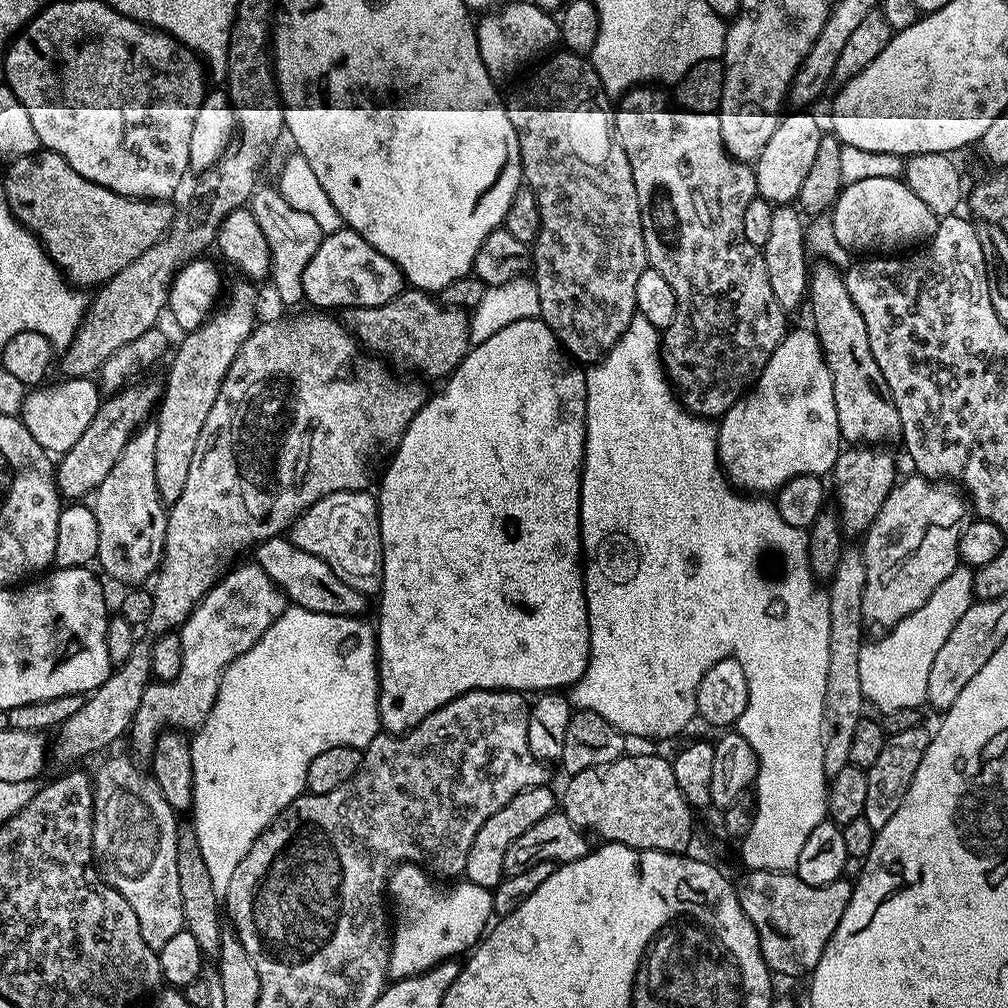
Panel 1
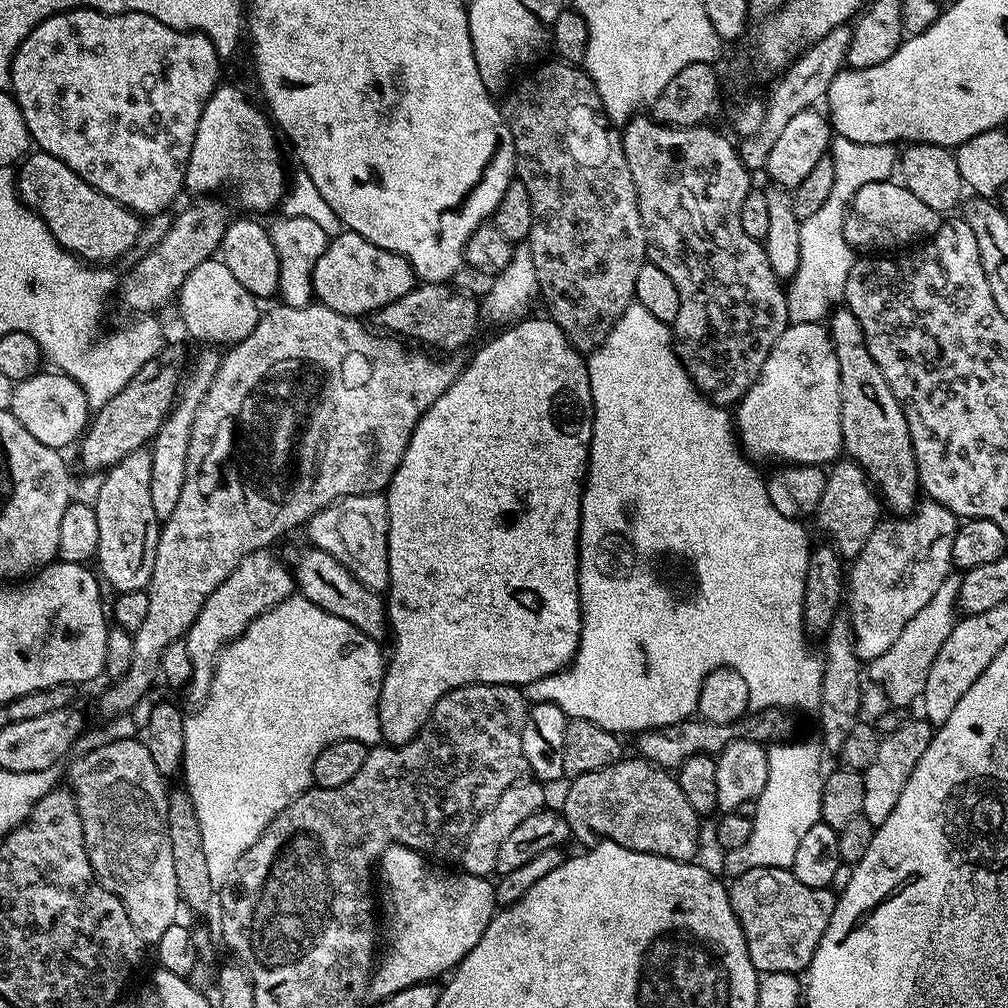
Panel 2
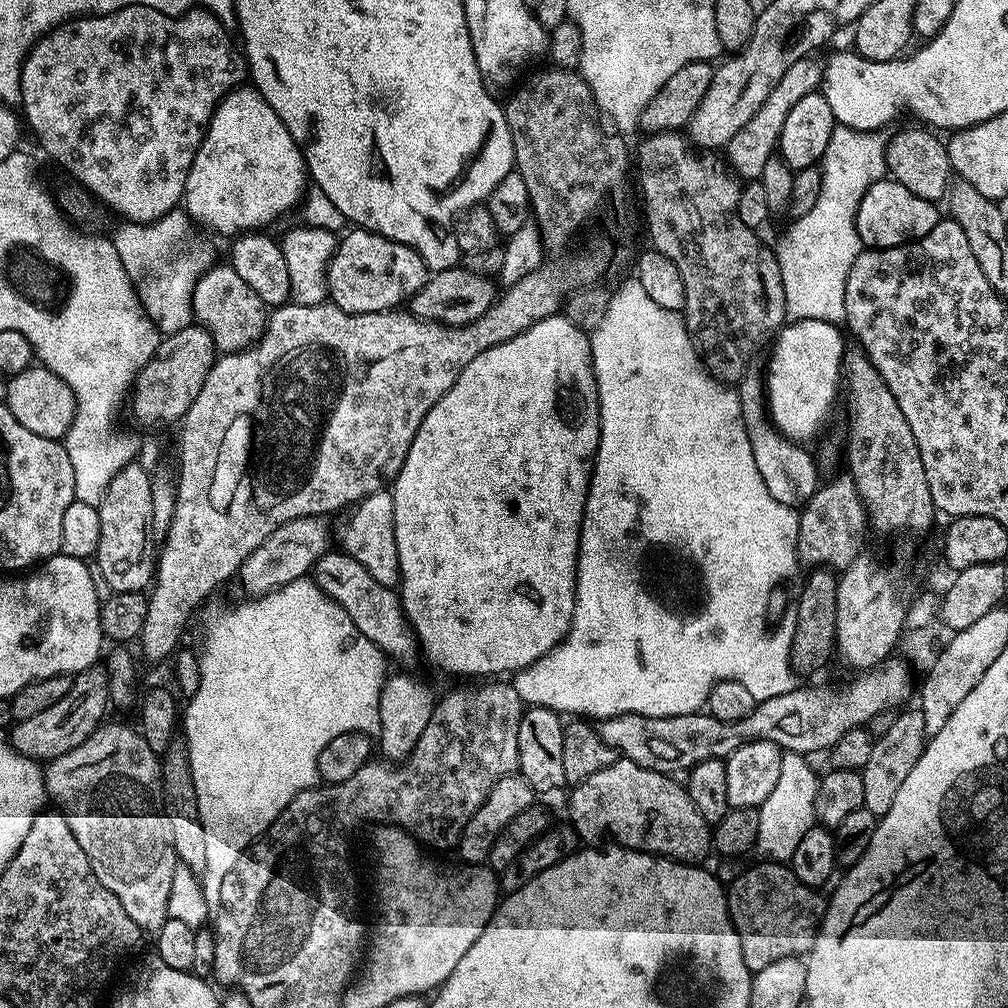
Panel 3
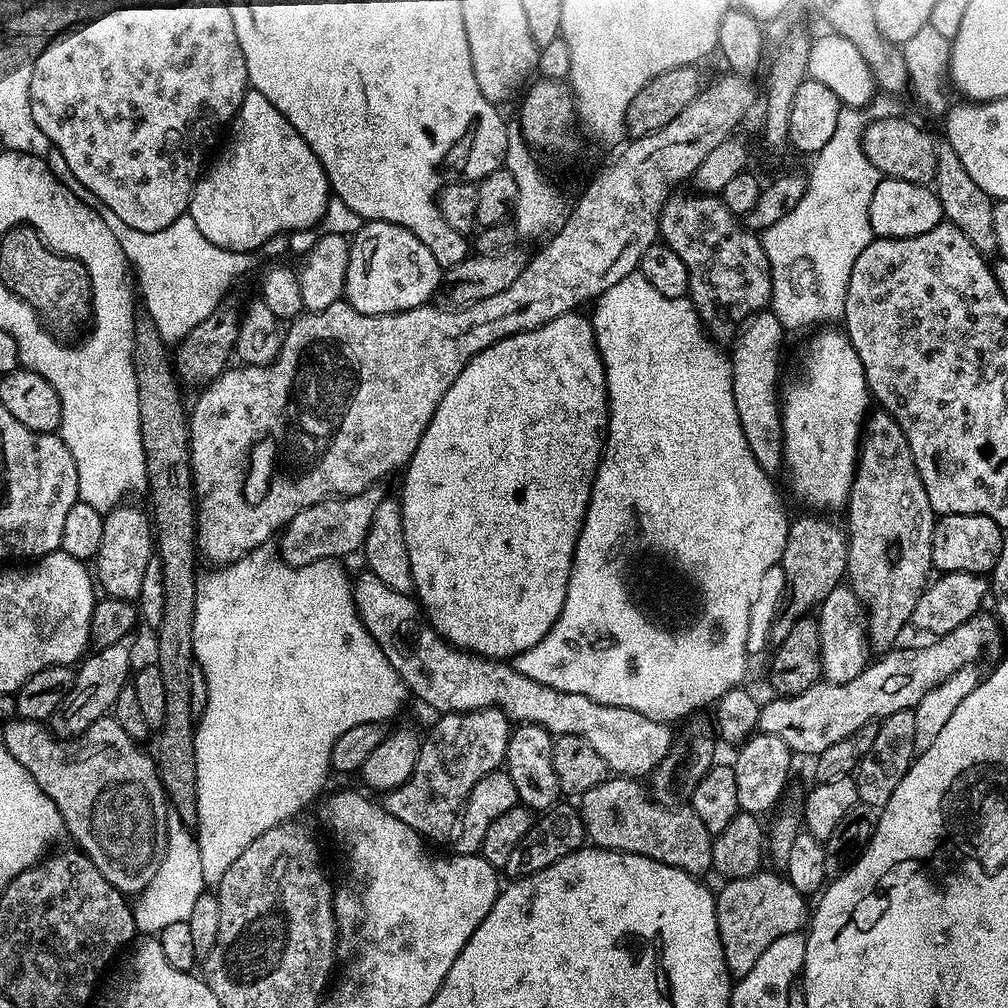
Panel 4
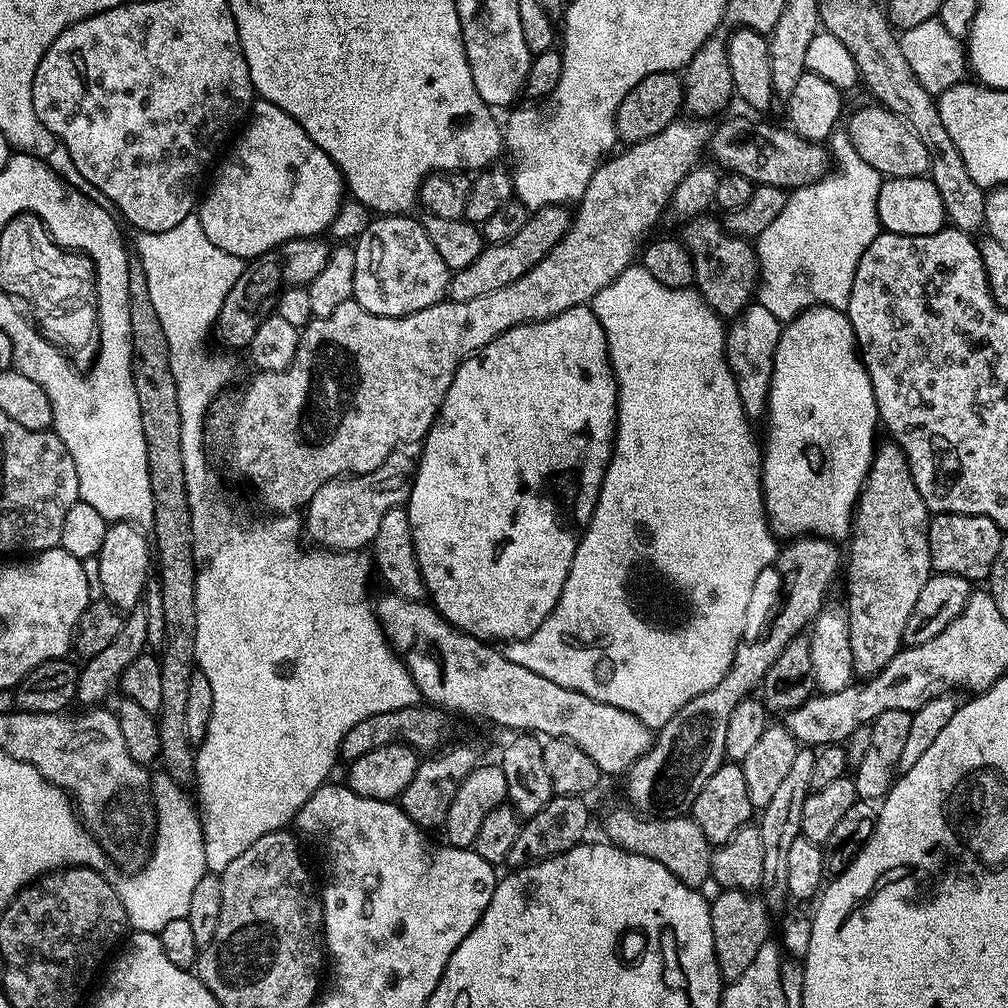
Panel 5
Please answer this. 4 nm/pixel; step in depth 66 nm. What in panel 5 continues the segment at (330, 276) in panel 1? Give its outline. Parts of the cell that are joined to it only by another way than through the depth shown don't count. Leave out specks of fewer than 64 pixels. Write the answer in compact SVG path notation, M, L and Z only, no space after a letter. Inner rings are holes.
M380 214L369 219L366 230L356 237L354 247L354 286L352 299L370 314L379 316L405 316L418 310L426 310L426 306L434 306L445 299L450 269L442 262L442 254L438 254L436 244L430 242L428 229L408 214Z

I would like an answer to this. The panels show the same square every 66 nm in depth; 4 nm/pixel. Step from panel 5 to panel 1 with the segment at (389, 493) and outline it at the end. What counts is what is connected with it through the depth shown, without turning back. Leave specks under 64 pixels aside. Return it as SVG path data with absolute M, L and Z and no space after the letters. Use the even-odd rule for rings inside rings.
M255 562L244 564L241 568L236 568L232 573L221 575L217 579L215 586L200 599L199 604L188 616L188 620L181 624L178 631L182 642L182 670L178 670L178 678L167 682L149 683L148 689L142 694L142 702L136 711L136 717L132 719L130 737L132 736L132 748L137 752L137 757L151 757L156 751L156 740L161 732L168 729L191 730L199 729L204 724L210 714L216 695L220 679L224 677L224 671L234 663L239 656L246 654L270 630L270 626L278 617L290 607L287 596L281 592L279 586L260 569L260 565Z

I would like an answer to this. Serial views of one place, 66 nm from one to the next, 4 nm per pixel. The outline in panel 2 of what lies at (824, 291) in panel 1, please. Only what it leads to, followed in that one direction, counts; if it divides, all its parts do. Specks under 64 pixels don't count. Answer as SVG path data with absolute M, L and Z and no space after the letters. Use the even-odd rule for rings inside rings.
M846 306L837 307L827 317L826 327L838 358L843 451L866 473L889 513L907 514L916 507L922 489L910 426L906 426L902 406L894 398L886 378L882 378L878 362L870 358L862 326L858 326L858 318L854 318L852 311Z

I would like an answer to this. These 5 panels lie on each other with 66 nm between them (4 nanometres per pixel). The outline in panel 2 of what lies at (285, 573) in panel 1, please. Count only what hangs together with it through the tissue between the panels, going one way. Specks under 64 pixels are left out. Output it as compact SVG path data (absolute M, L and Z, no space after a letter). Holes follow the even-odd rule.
M308 546L305 552L300 552L296 556L297 564L294 564L294 584L298 589L299 595L305 596L314 606L350 622L362 634L366 634L371 640L377 642L385 639L389 631L388 614L386 611L386 600L383 595L358 582L346 566L338 562L330 554L326 554L321 548Z

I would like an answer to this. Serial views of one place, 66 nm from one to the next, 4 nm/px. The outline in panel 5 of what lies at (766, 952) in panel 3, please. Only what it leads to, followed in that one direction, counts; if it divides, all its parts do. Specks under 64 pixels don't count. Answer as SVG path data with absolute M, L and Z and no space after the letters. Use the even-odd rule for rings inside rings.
M726 888L717 891L717 893L717 896L713 895L710 900L710 926L714 930L714 950L716 951L720 979L724 982L731 982L742 978L742 974L746 974L746 970L758 958L758 950L762 950L762 946L769 943L768 931L772 928L771 918L773 919L773 917L770 915L768 905L759 895L733 888Z

